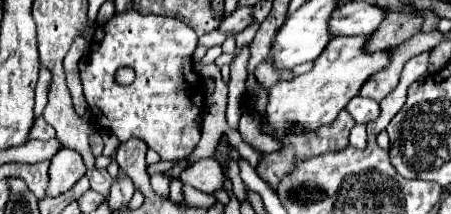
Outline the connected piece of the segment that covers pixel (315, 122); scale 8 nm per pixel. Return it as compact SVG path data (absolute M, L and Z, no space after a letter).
M337 36L333 38L333 42L329 42L329 46L325 48L325 52L321 52L321 56L315 60L313 68L307 74L295 76L293 80L287 82L277 82L271 90L269 90L269 102L267 102L267 124L263 126L263 132L267 134L277 134L283 136L285 132L291 130L291 124L299 122L303 124L307 130L315 130L319 126L325 126L329 122L333 122L337 118L337 114L347 106L347 102L359 94L361 86L377 72L385 70L391 64L391 50L379 50L379 52L369 52L367 44L369 44L371 36Z

